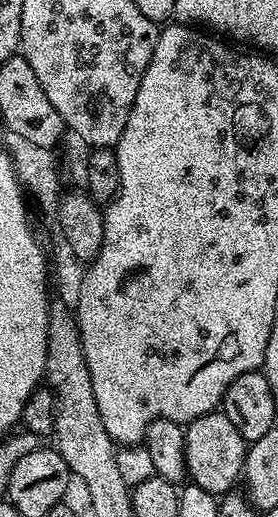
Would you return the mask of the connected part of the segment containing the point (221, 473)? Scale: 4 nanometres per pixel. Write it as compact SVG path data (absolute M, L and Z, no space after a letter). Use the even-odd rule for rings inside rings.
M220 411L205 413L189 422L184 429L186 435L186 472L199 490L211 495L226 495L234 484L239 484L246 467L248 442L232 427L232 423Z

